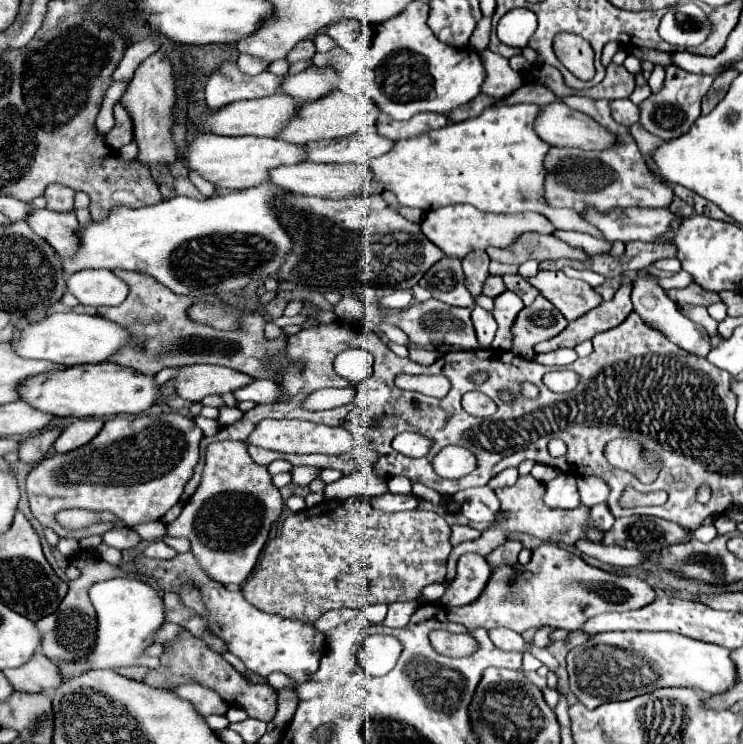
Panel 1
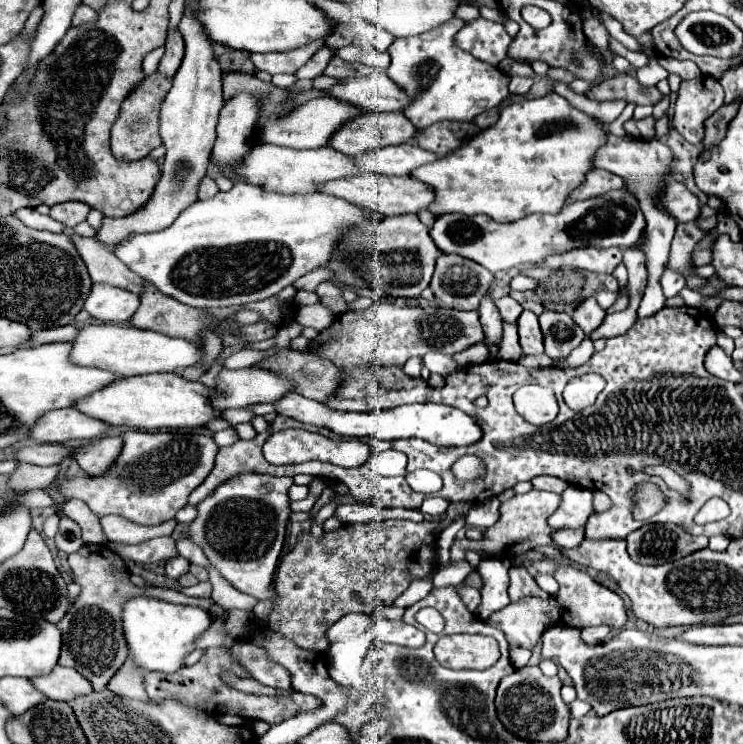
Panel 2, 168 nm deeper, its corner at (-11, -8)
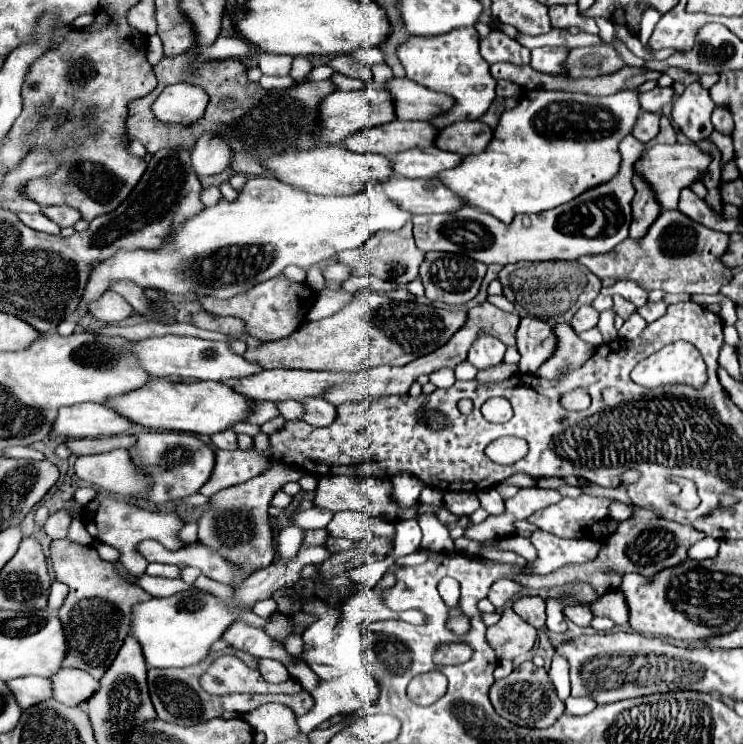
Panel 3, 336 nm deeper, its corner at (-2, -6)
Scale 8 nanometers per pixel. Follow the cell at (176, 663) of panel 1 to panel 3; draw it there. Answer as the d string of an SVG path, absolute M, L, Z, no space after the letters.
M226 648L222 652L212 652L210 658L206 658L206 662L188 666L188 668L170 668L170 670L158 670L158 668L150 668L148 670L148 686L150 686L150 698L152 704L158 712L158 718L164 722L172 722L172 724L180 724L180 726L192 726L198 722L206 722L212 718L222 716L222 712L238 712L238 714L246 714L256 710L258 706L266 704L266 702L278 702L288 706L296 716L306 714L312 708L312 696L302 690L296 696L266 696L266 694L228 694L228 696L212 696L208 692L204 692L204 688L200 686L200 676L208 670L210 662L222 654L234 654L238 658L242 658L250 668L258 668L258 658L246 652L240 652L236 648Z

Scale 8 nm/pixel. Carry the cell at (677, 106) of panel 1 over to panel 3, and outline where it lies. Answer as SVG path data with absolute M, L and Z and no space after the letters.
M692 82L674 102L672 120L680 132L684 132L692 142L698 142L714 132L710 122L714 108L716 106L710 98L710 92L702 88L700 82Z

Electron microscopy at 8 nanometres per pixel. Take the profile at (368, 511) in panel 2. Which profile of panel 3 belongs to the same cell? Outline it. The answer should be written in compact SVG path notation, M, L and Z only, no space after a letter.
M316 506L308 508L308 510L300 510L296 514L290 516L290 522L302 530L310 530L310 528L326 528L326 524L332 520L332 512L330 510L318 510Z

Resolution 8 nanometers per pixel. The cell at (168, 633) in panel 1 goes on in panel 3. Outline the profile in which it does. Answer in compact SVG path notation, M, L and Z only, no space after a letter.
M238 620L224 634L224 640L230 642L238 650L244 650L244 652L258 656L258 658L274 658L274 660L282 662L284 666L296 662L296 658L290 656L282 644L278 644L274 638L270 638L264 630L252 628L252 626L244 624L242 620Z

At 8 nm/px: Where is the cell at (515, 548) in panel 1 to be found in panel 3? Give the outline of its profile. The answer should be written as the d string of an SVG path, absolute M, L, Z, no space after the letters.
M518 598L512 604L512 610L520 614L526 622L530 622L534 628L542 628L546 624L546 602L538 598Z

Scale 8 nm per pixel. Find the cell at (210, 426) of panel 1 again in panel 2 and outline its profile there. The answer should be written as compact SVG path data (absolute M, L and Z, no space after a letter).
M225 428L225 430L215 432L215 434L213 434L213 438L215 438L217 446L231 446L239 436L237 436L237 432L235 432L233 428Z

